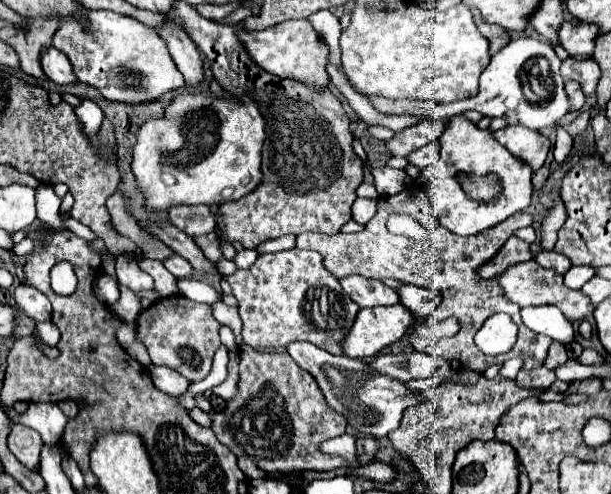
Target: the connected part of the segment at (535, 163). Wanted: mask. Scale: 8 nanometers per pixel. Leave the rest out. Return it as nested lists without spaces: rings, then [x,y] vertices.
[[[507,126],[493,134],[501,146],[505,146],[515,158],[531,166],[533,172],[537,172],[545,164],[545,158],[549,154],[549,140],[541,132],[529,130],[525,126]]]

